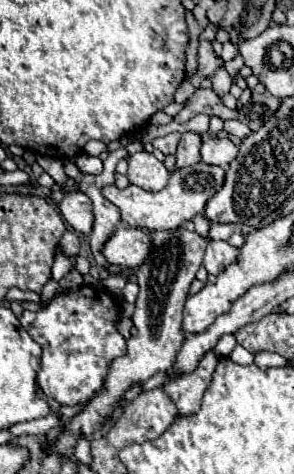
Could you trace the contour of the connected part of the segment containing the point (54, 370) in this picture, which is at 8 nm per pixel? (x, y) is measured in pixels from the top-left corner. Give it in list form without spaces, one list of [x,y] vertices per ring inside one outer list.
[[[87,285],[79,291],[59,293],[39,311],[23,311],[19,317],[21,325],[43,349],[37,385],[47,397],[53,397],[61,405],[77,405],[103,389],[109,365],[113,359],[123,357],[127,349],[115,325],[119,311],[119,299]]]

